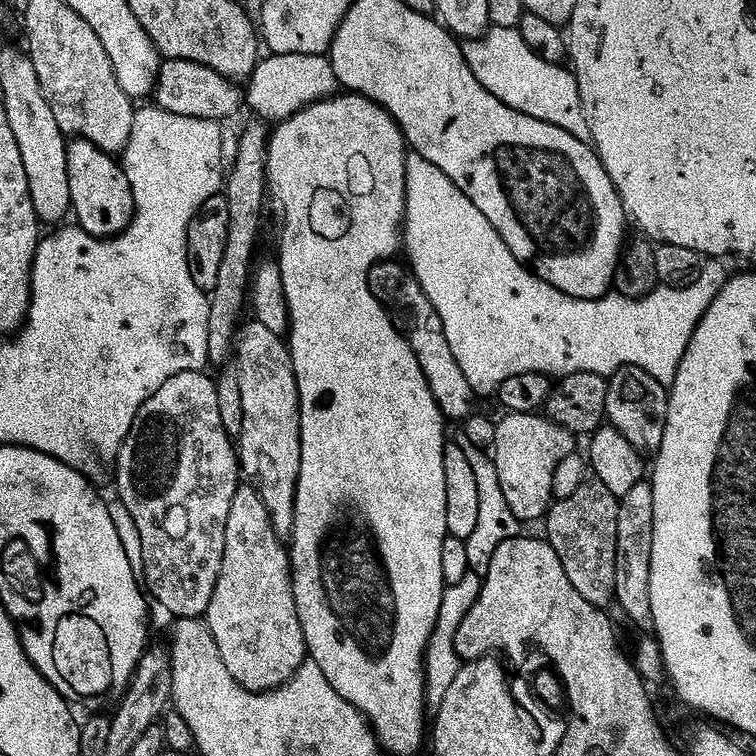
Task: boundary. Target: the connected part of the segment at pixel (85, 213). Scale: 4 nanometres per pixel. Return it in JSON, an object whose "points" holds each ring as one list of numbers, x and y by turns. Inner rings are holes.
{"points":[[72,138,66,144,66,174,70,182,70,209,71,215,76,215,75,223,82,230,86,230,92,236,107,238,117,236,124,227,132,221,132,213,136,211,132,187,126,178,123,167,118,163,117,157,110,152,104,152,94,142,83,138]]}

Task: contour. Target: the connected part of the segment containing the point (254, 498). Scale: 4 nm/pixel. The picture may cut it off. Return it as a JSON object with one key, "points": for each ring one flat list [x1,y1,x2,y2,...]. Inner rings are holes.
{"points":[[244,482,230,502,222,566,210,594,206,623,230,676,251,692,267,692,292,677,306,658,292,593,290,552,274,530,262,498]]}

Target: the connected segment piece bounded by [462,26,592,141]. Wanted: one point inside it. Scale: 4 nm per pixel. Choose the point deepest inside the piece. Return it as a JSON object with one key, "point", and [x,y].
{"point":[519,77]}

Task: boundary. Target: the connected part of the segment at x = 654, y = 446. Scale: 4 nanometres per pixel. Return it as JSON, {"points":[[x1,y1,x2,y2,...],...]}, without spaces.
{"points":[[633,364,614,370,607,377,606,410,607,423,630,442,642,454,655,454,662,446,662,430,666,430,666,410,668,409,668,388,659,384,646,370]]}

